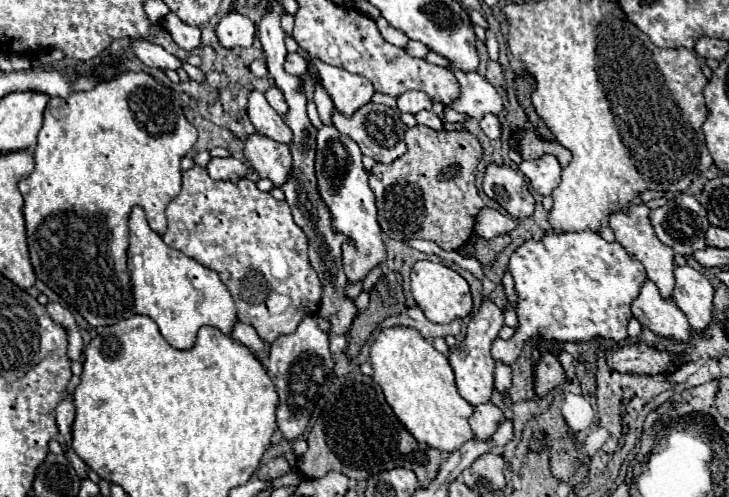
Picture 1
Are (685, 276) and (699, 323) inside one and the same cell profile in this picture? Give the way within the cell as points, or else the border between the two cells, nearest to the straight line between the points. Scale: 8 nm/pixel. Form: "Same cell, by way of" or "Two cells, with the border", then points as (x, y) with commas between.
Same cell, by way of (693, 299), (692, 310)

